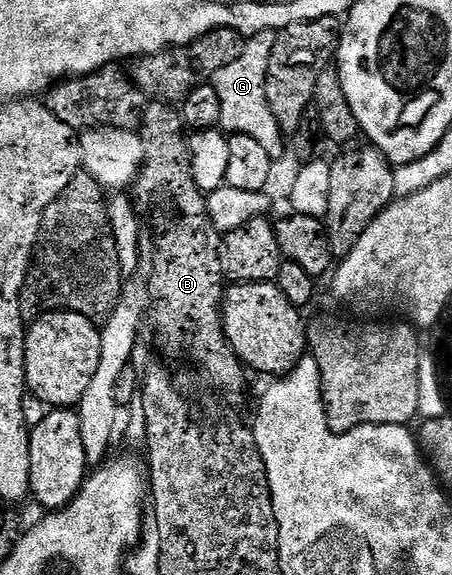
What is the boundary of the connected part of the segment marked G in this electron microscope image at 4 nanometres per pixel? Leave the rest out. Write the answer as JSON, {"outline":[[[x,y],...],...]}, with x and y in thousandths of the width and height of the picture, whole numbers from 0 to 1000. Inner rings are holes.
{"outline":[[[575,54],[542,73],[535,92],[500,120],[482,120],[467,137],[473,157],[482,162],[482,176],[491,176],[485,226],[504,235],[542,235],[562,238],[562,245],[588,259],[588,266],[613,273],[633,261],[633,242],[619,219],[606,210],[606,197],[597,197],[597,183],[588,169],[588,127],[597,92],[606,85],[611,54]]]}

